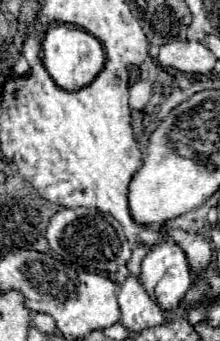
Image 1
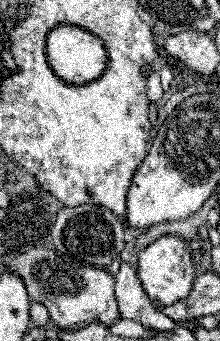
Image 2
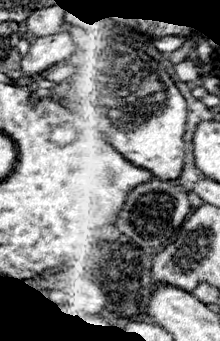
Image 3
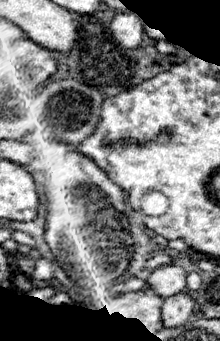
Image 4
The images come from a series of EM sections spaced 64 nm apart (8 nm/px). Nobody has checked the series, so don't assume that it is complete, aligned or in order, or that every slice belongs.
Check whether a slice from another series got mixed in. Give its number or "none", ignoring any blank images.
none

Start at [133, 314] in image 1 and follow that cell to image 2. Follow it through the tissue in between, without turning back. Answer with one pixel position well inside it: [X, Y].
[134, 304]

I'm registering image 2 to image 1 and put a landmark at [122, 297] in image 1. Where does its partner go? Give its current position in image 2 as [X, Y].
[117, 290]

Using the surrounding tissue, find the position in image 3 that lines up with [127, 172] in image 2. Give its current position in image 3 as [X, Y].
[118, 151]

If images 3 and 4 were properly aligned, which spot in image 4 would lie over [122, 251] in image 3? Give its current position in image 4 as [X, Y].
[95, 76]

